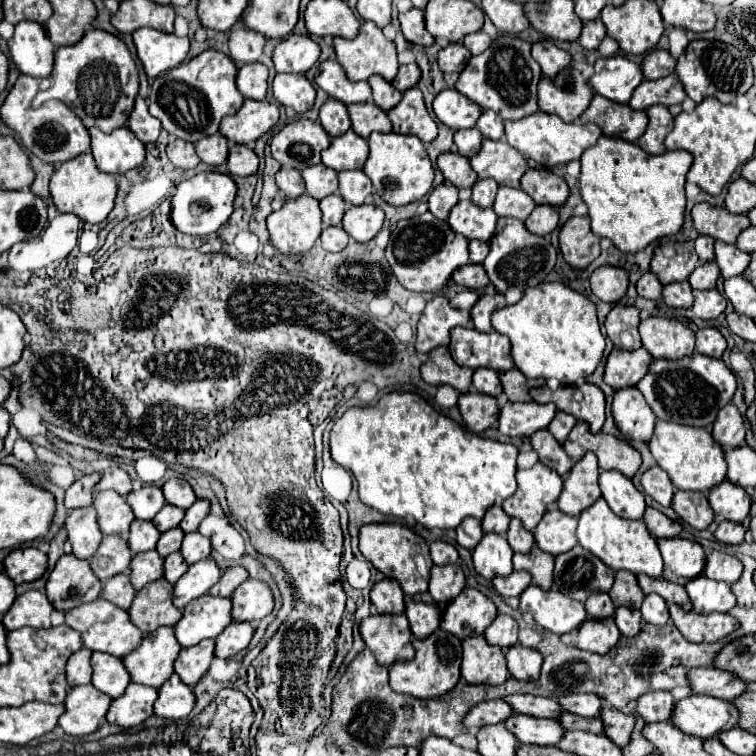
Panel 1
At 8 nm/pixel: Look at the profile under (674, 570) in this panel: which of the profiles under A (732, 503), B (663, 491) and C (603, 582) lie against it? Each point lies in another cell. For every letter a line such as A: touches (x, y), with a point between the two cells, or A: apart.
A: apart
B: apart
C: apart

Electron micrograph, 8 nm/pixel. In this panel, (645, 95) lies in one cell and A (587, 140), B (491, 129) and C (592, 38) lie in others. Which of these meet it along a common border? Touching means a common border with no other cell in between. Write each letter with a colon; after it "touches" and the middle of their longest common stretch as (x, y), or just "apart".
A: apart
B: apart
C: apart

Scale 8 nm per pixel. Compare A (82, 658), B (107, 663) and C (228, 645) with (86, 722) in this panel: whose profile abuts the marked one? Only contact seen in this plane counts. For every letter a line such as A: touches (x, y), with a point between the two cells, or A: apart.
A: touches (79, 685)
B: touches (100, 691)
C: apart

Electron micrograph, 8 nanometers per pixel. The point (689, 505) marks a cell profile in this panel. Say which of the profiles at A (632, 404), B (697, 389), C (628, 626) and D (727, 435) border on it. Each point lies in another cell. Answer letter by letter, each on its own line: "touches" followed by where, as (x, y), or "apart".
A: apart
B: apart
C: apart
D: apart

